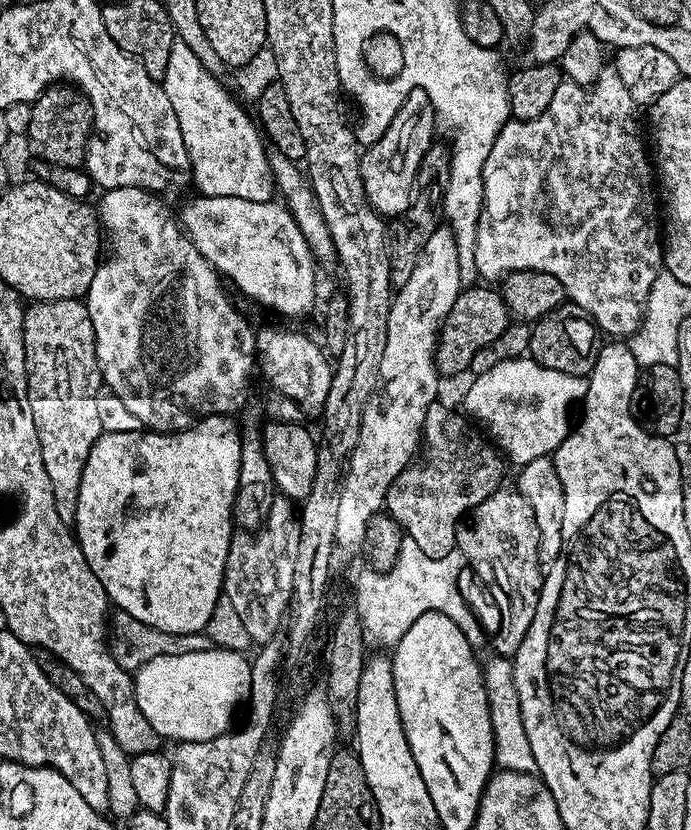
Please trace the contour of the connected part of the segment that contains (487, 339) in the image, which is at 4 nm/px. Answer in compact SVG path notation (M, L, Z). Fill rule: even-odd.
M465 287L439 329L436 342L436 369L441 377L456 376L467 369L478 350L490 346L510 325L510 313L503 295L495 287Z

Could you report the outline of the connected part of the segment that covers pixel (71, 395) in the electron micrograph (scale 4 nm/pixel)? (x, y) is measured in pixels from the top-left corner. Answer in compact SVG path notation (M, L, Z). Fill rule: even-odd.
M42 300L27 305L24 314L24 349L28 371L28 397L34 414L34 430L42 450L43 465L54 489L55 506L62 522L71 525L76 519L78 486L82 482L82 470L90 450L101 434L96 400L102 391L102 377L98 366L98 354L94 342L94 326L90 322L87 303L79 300Z

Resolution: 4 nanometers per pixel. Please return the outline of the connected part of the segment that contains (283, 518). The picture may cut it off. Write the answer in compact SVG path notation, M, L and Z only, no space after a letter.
M277 495L262 529L257 532L235 531L223 568L223 597L237 611L252 642L260 646L277 637L276 632L279 628L281 631L292 599L300 519L291 503L293 501L287 495Z

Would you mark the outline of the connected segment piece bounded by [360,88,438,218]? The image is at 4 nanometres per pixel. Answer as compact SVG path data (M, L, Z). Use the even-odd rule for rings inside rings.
M422 89L410 90L406 102L394 114L394 122L376 144L361 155L360 177L366 190L368 205L385 218L400 216L412 201L416 175L424 155L434 147L432 135L437 135L436 112L431 100Z

